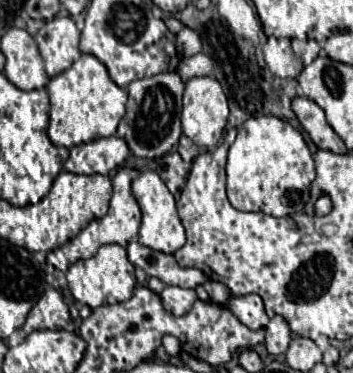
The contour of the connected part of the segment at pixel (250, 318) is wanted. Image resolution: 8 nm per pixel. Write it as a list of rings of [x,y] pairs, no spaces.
[[[242,295],[242,297],[232,297],[228,301],[228,309],[250,329],[262,329],[268,325],[268,315],[264,311],[264,303],[260,295]]]

